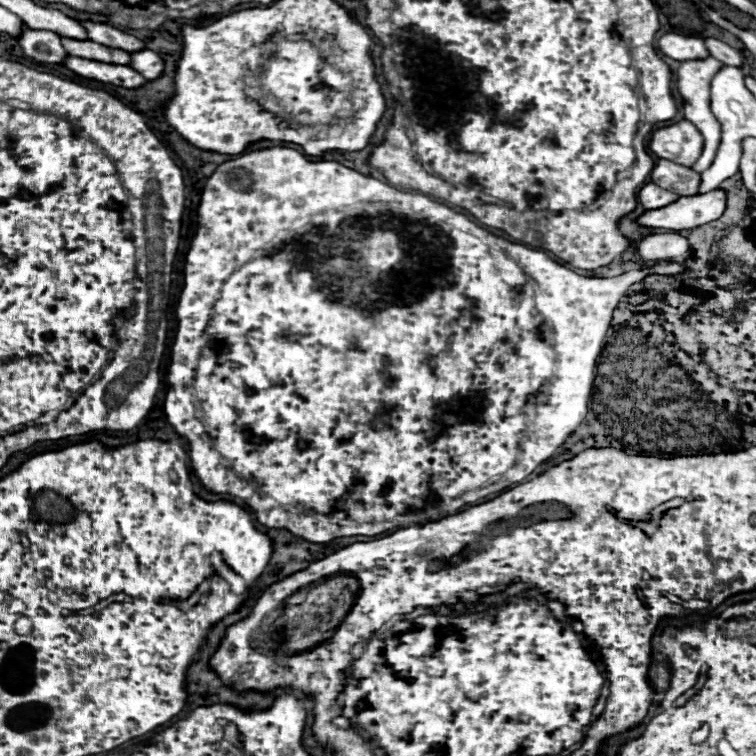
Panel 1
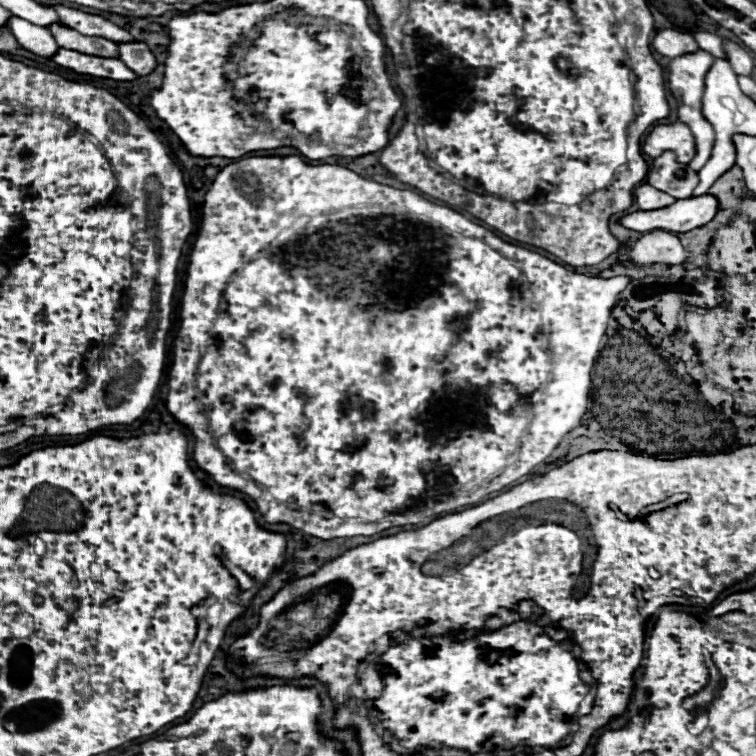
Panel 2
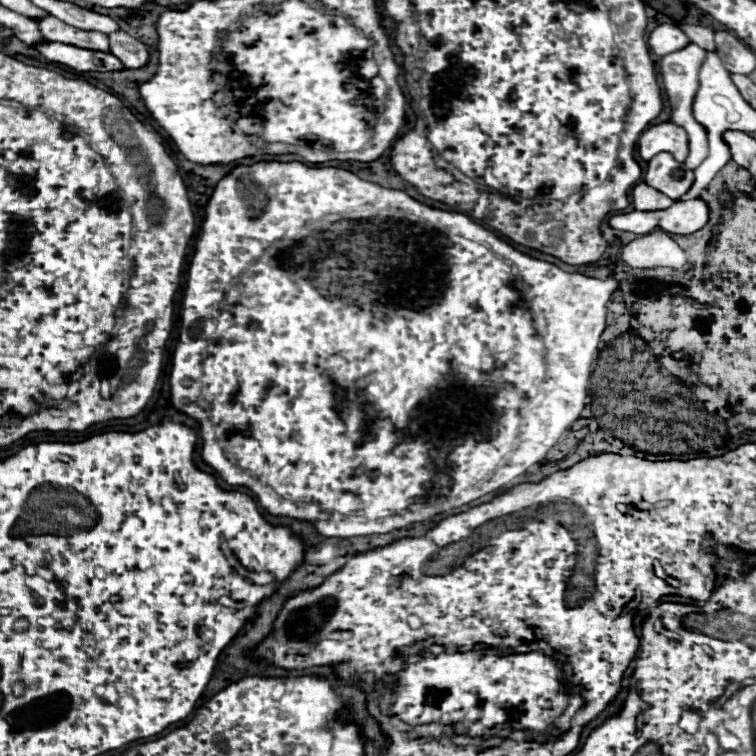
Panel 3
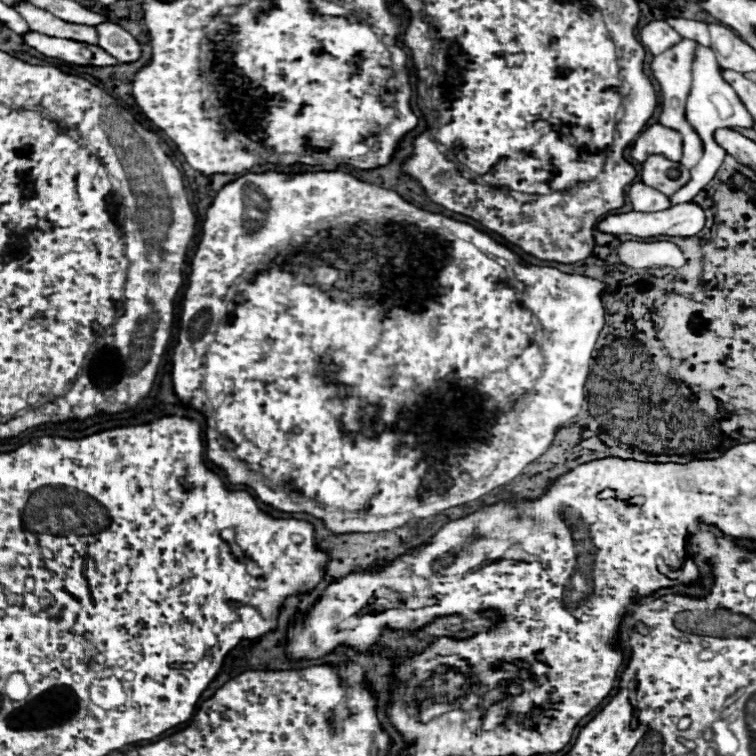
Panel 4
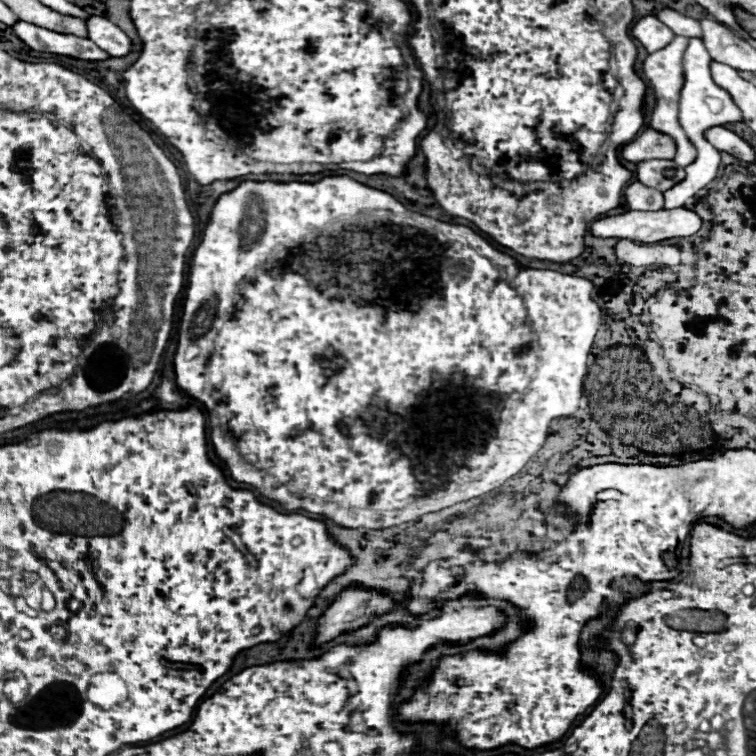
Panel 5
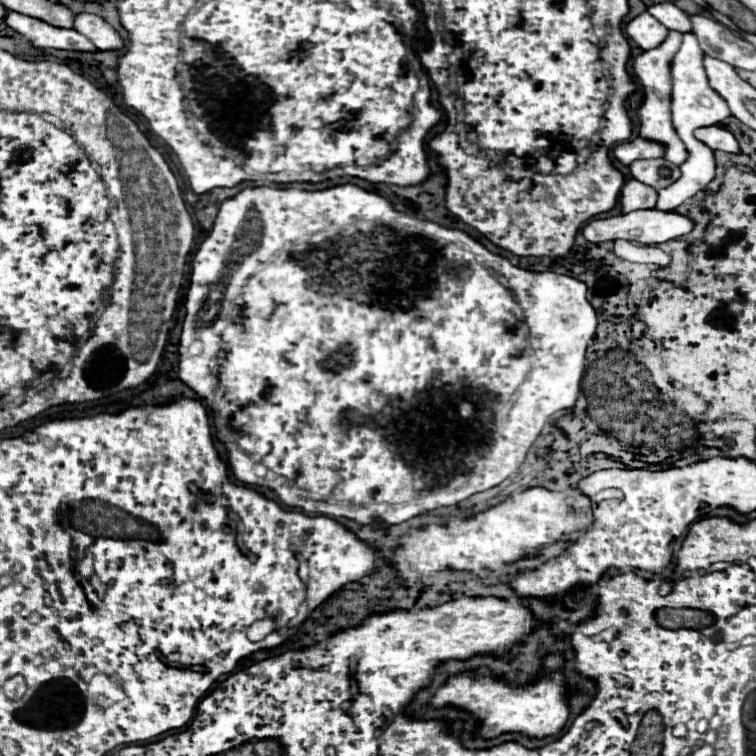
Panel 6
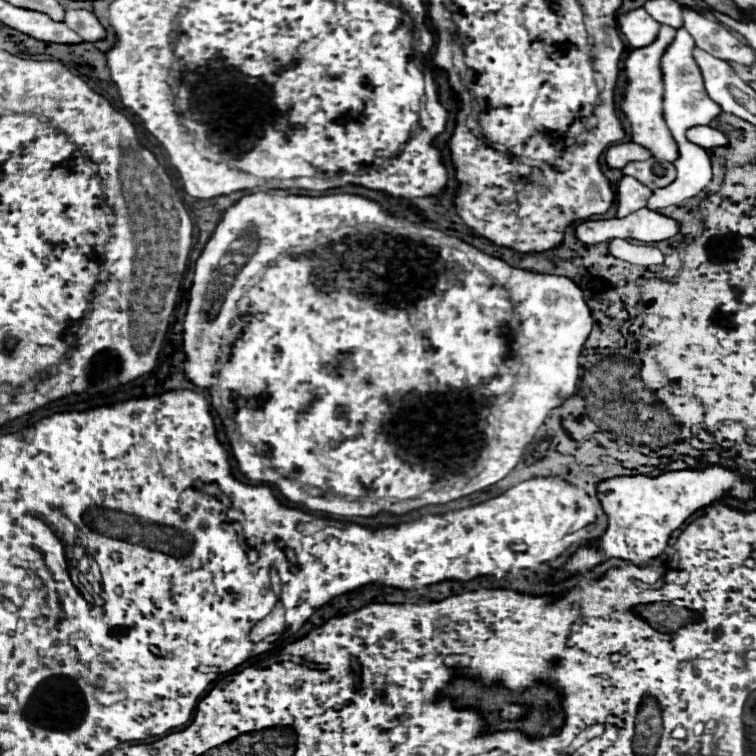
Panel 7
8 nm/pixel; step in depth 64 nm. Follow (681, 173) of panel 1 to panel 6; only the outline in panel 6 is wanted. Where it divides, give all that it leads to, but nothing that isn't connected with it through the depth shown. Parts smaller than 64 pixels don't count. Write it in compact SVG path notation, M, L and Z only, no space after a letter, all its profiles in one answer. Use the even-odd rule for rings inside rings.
M660 158L660 160L636 160L636 164L630 164L630 174L638 182L652 186L654 190L668 188L680 178L680 166Z

